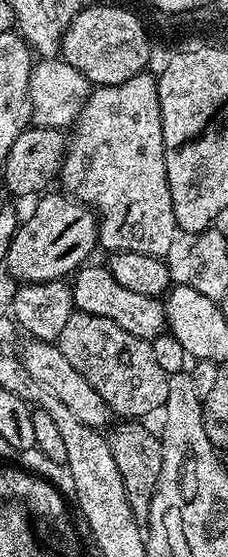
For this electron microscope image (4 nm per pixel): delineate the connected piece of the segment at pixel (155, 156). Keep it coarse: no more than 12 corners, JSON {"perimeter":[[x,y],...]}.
{"perimeter":[[157,76],[97,86],[58,183],[105,252],[178,228]]}

